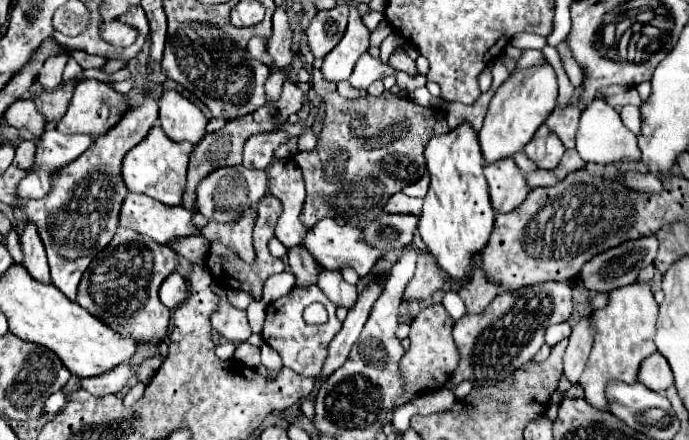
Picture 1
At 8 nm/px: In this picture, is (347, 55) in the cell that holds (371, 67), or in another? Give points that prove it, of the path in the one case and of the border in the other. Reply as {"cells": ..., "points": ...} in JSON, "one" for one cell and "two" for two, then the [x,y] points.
{"cells":"two","points":[[348,81],[349,76],[351,75],[351,72],[353,71],[355,64],[357,63],[357,60],[367,51]]}

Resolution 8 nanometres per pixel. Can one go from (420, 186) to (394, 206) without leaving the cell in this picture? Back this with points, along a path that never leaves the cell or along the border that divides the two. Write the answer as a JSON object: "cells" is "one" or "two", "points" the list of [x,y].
{"cells":"two","points":[[401,191],[403,194],[405,194],[405,196],[419,197],[424,199]]}

